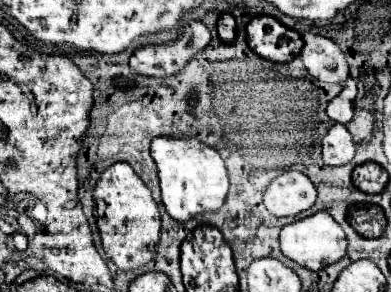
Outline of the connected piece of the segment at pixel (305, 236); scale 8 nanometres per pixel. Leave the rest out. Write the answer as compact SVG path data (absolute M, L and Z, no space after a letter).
M316 212L304 220L286 224L280 230L280 250L284 252L284 256L310 270L320 270L322 266L338 262L340 258L344 258L346 246L348 242L344 230L334 222L334 218L328 212Z

